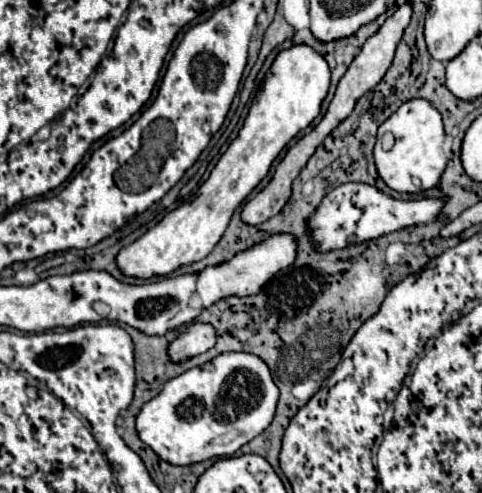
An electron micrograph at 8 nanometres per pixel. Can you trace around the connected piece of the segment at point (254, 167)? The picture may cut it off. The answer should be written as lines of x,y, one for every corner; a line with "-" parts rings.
300,44
282,50
268,70
262,92
250,106
244,126
210,172
210,178
198,188
194,200
184,202
180,208
166,214
136,242
122,248
116,258
120,270
134,278
152,278
166,276
180,266
206,258
222,238
234,210
270,172
270,166
278,154
320,114
328,86
328,64
310,46

